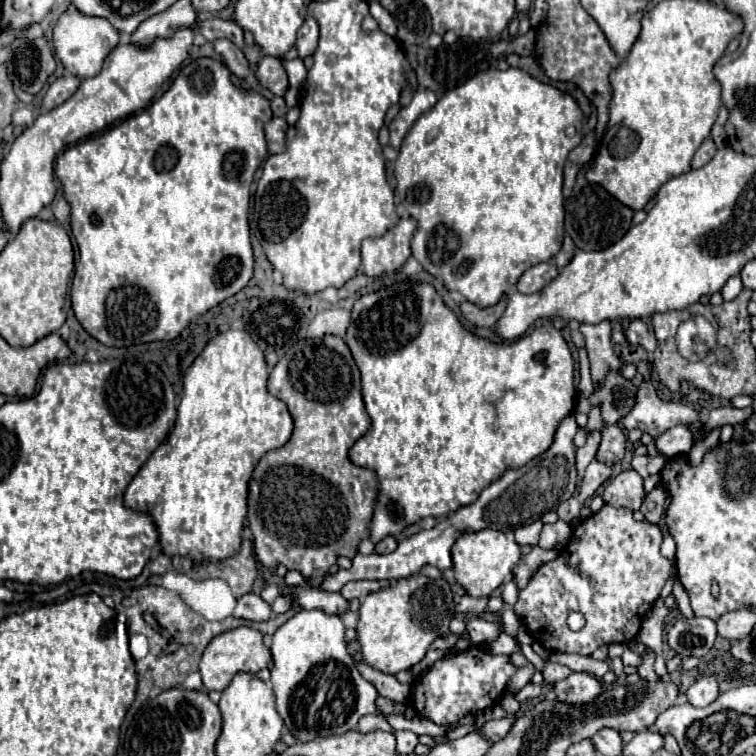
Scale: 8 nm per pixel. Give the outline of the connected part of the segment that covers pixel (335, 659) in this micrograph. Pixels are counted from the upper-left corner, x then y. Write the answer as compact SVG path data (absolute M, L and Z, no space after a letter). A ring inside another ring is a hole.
M303 609L293 615L287 623L283 623L273 635L273 669L271 669L271 683L277 697L277 713L281 715L287 731L301 743L343 735L357 727L357 721L363 715L379 715L377 707L377 689L373 683L365 681L355 667L353 657L345 649L345 627L339 615L329 615L321 609Z

